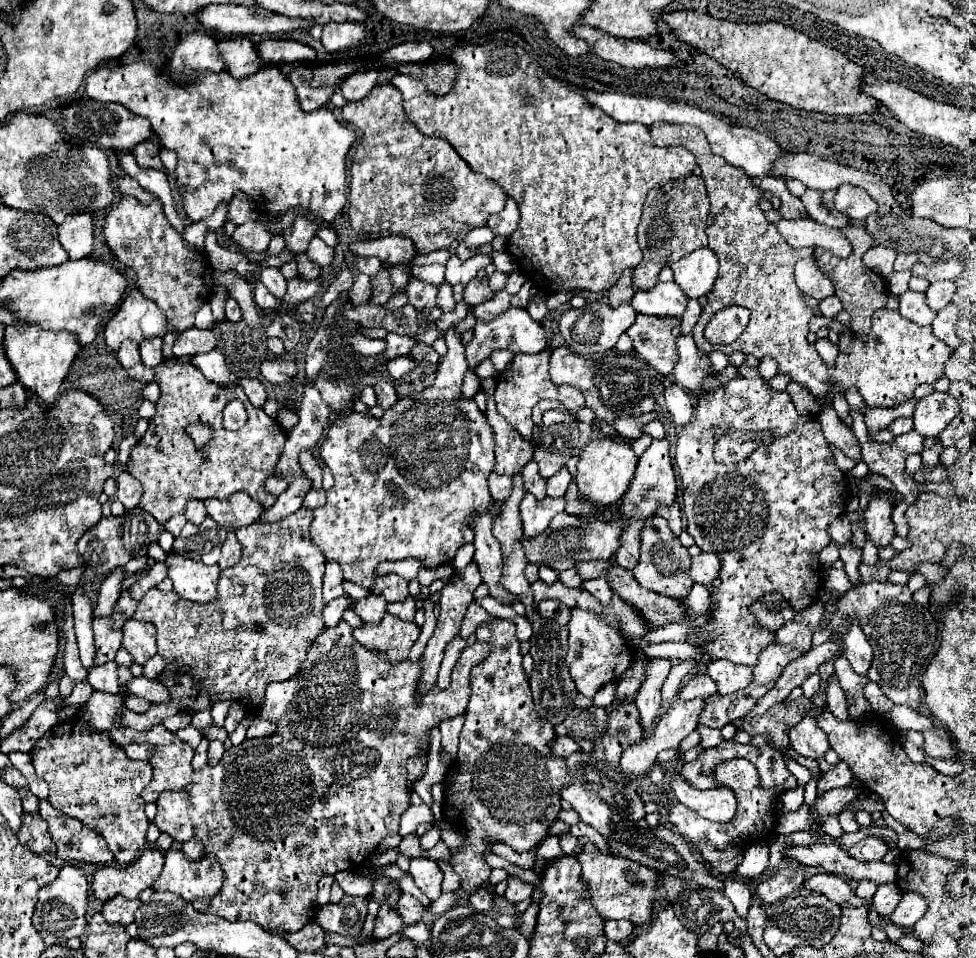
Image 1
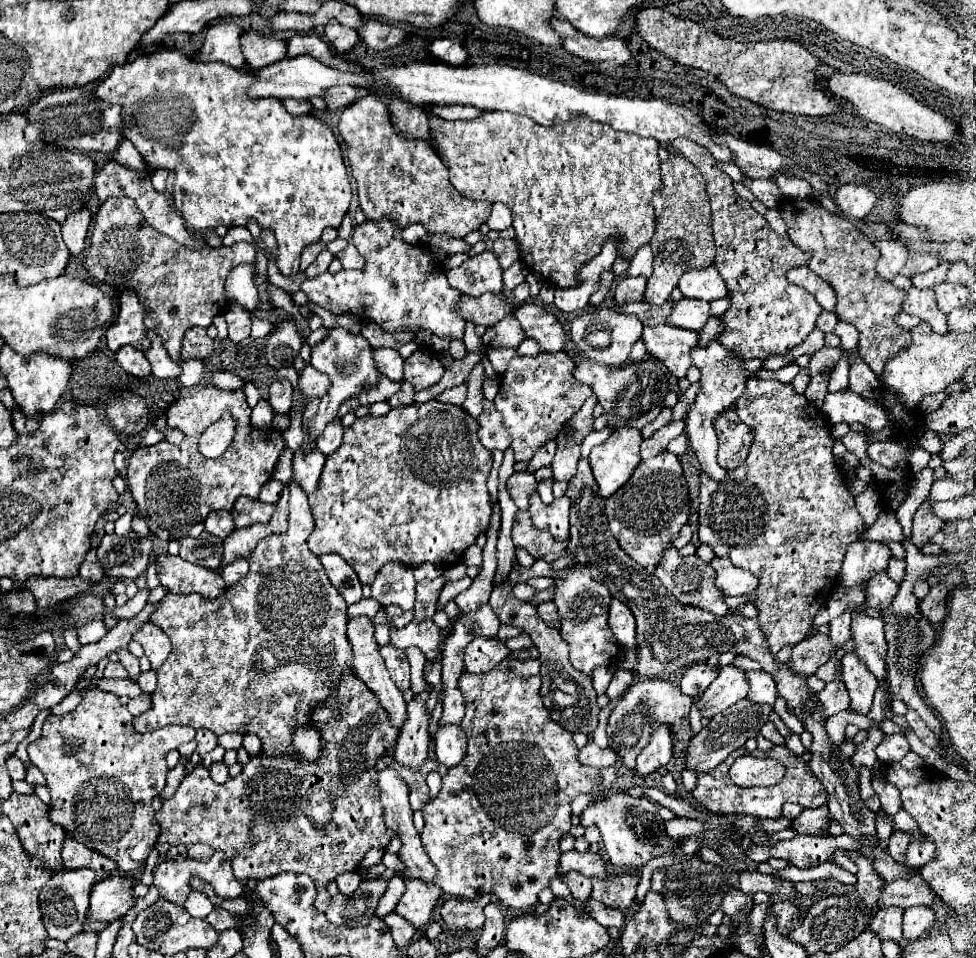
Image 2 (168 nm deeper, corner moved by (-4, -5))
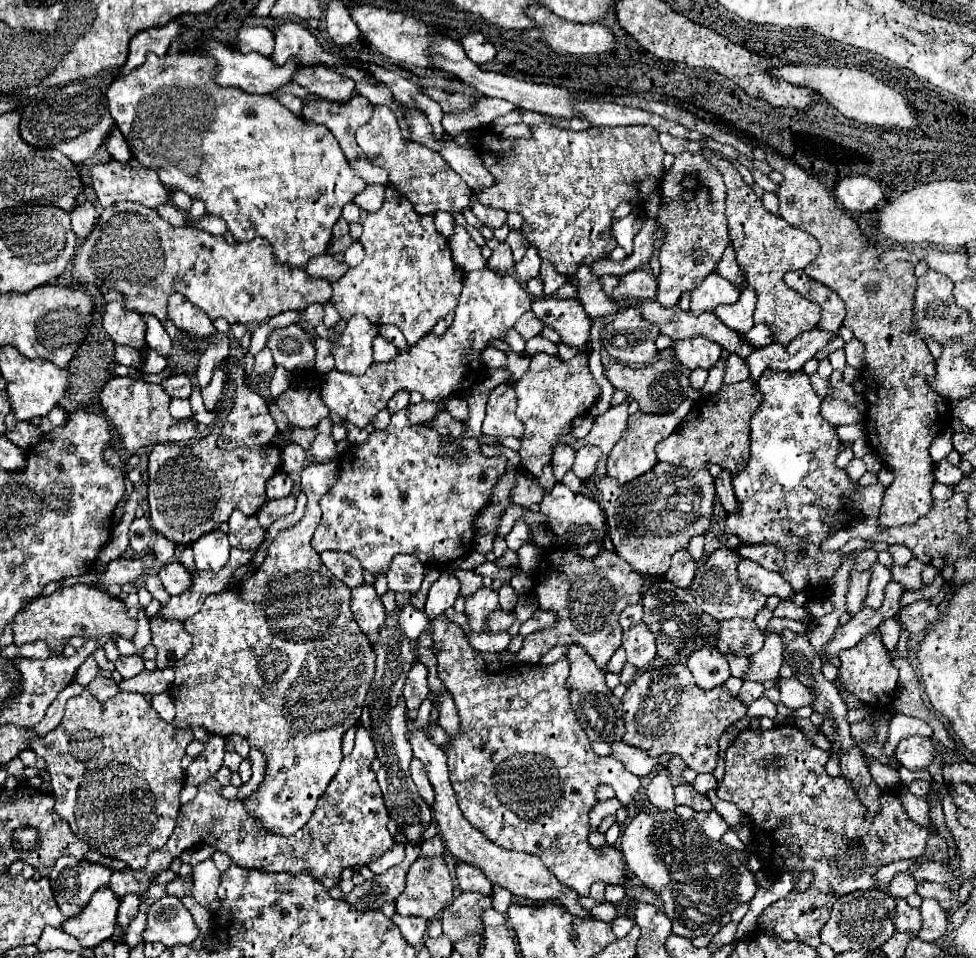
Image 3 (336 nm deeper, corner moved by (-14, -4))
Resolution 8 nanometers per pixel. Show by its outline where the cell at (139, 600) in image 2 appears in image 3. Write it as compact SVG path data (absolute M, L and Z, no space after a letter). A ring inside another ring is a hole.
M74 584L52 592L50 596L38 596L24 610L20 610L12 622L14 642L26 644L34 640L44 640L54 652L64 648L64 640L70 636L82 638L108 638L114 632L122 638L132 638L136 634L136 618L128 616L128 608L120 598L102 592L96 586Z

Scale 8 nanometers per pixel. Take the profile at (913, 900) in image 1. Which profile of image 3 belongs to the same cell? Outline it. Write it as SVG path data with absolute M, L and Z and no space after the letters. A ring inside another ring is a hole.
M924 900L920 906L922 912L922 928L918 932L918 938L924 942L938 940L948 926L948 914L942 910L942 906L936 900Z

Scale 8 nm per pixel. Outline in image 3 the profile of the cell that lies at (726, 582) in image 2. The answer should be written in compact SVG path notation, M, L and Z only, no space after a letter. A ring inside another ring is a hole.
M742 558L738 562L738 584L742 584L742 590L760 592L764 596L780 596L788 598L794 594L794 590L788 586L788 582L772 570L766 570L762 564Z

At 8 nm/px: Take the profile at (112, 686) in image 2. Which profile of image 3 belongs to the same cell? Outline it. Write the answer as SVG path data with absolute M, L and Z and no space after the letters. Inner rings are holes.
M96 676L92 682L90 682L90 690L92 694L98 698L98 700L108 700L108 698L114 698L118 692L120 692L120 686L118 682L114 682L112 678L106 678L106 676Z

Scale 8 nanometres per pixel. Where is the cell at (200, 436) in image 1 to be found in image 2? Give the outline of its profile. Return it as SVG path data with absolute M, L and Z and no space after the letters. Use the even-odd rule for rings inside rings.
M224 413L204 435L200 437L200 453L204 457L220 457L236 435L236 419L230 413Z

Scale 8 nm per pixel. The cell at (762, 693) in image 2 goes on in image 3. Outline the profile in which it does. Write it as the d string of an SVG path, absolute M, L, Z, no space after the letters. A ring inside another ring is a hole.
M776 678L776 686L780 692L780 702L788 708L802 708L814 700L810 688L800 684L796 678Z

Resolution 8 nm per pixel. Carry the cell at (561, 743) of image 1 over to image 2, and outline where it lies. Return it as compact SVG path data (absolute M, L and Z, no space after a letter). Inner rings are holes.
M592 739L588 741L588 745L584 749L580 749L578 759L590 767L608 767L608 765L620 763L620 755L614 749L610 749L610 747L602 749Z

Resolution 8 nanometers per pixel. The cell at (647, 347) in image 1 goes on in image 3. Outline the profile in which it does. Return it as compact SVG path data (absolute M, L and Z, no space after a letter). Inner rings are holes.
M702 336L672 342L672 350L674 350L674 356L690 370L712 368L718 362L720 352L722 352L722 348L718 344L714 344Z

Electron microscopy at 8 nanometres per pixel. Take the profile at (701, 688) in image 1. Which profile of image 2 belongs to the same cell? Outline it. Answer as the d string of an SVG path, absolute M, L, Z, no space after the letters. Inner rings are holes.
M696 663L696 665L688 667L686 673L682 675L680 689L684 695L696 697L696 695L706 691L706 687L716 679L716 675L718 675L716 667L710 667L706 663Z

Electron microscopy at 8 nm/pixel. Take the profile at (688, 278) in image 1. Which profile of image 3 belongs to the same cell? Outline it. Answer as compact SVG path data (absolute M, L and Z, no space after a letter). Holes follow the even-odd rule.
M712 272L698 288L690 290L690 310L692 312L710 312L718 304L736 302L740 290L728 282L720 272Z

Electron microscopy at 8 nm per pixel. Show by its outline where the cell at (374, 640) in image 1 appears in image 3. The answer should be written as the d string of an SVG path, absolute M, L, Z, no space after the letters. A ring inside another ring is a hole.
M414 662L414 666L410 668L410 674L406 676L404 682L404 700L406 700L406 708L414 710L422 704L422 700L428 694L428 686L426 686L426 666L422 662Z

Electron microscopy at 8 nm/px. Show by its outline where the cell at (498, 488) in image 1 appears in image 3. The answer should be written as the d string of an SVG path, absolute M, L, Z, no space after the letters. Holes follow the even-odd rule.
M546 466L546 468L542 470L542 474L538 476L538 484L544 488L544 492L550 492L550 490L554 488L556 480L554 480L554 476L552 476L552 466Z

